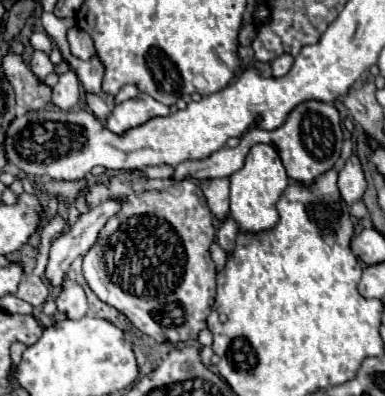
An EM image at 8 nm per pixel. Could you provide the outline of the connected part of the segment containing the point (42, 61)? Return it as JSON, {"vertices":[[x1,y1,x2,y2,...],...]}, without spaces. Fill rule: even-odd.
{"vertices":[[34,51,32,61,30,61,30,67,32,67,32,71,34,71,38,77,46,77,48,73,54,71,54,63,50,61,50,57,48,57,44,51]]}

